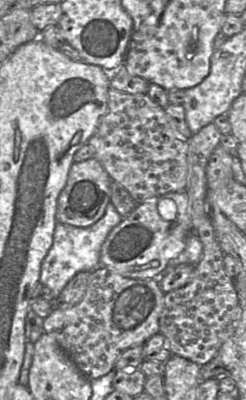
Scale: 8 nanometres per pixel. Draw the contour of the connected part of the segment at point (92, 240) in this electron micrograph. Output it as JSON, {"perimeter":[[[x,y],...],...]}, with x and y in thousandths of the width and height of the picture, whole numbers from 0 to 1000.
{"perimeter":[[[443,505],[423,540],[354,570],[297,568],[232,555],[215,585],[215,610],[167,660],[159,705],[199,718],[220,745],[232,745],[276,703],[313,683],[370,680],[390,673],[407,663],[411,620],[423,603],[451,575],[500,548],[463,513]]]}

